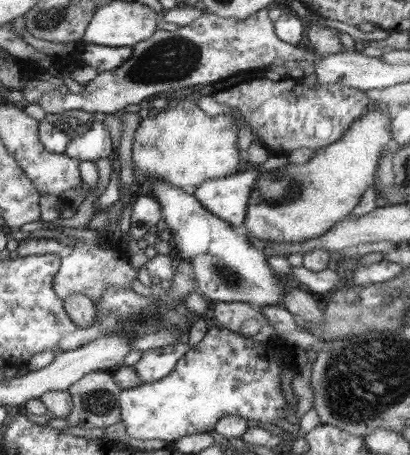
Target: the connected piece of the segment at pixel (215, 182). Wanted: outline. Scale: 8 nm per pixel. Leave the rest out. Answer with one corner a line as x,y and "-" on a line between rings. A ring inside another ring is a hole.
250,165
238,174
207,180
193,194
210,211
225,219
231,226
243,228
248,212
249,198
257,184
259,168

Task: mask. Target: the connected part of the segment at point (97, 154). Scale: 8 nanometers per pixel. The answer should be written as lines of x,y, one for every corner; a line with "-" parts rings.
94,120
84,134
70,135
65,154
80,161
94,161
111,158
115,153
111,135
103,121

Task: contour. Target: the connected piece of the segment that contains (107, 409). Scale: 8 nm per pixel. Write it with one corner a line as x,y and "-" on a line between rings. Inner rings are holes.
109,370
89,372
76,382
76,384
69,386
67,391
71,394
73,409
68,416
65,416
68,427
104,429
121,421
119,396
122,389
113,379
113,372

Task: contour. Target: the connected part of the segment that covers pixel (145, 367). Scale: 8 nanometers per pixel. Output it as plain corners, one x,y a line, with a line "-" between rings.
188,343
163,346
158,349
145,350
140,360
132,366
141,383
161,381
169,376
177,366
177,362
189,349

